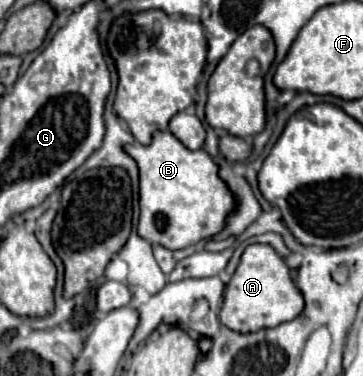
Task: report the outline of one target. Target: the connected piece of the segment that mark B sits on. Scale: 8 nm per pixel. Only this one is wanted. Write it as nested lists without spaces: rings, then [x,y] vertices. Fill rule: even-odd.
[[[170,130],[156,132],[150,146],[130,144],[126,152],[138,162],[140,168],[140,224],[138,234],[150,244],[160,244],[170,250],[192,246],[200,240],[208,240],[224,230],[226,218],[236,210],[236,198],[228,184],[218,174],[218,164],[206,150],[188,150]]]

